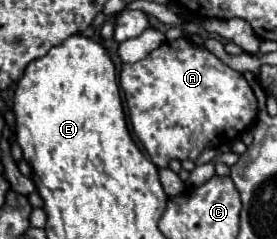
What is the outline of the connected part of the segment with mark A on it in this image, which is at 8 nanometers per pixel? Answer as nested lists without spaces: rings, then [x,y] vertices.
[[[187,37],[165,41],[155,51],[151,51],[145,59],[123,65],[121,87],[127,97],[133,131],[143,143],[143,147],[147,149],[151,161],[159,169],[169,167],[169,161],[173,159],[197,161],[197,157],[205,149],[219,147],[223,143],[231,143],[239,139],[247,129],[253,127],[259,113],[257,97],[249,87],[249,83],[245,81],[245,77],[233,71],[231,67],[227,67],[221,59],[217,59],[207,49],[195,45]]]

